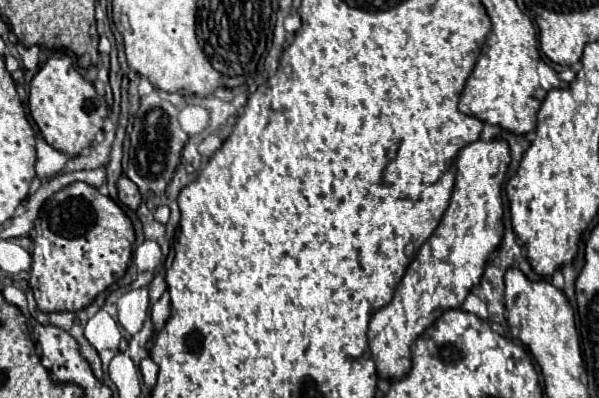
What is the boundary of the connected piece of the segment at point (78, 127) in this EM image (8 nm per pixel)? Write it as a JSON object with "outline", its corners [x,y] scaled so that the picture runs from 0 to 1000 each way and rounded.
{"outline":[[[93,128],[63,173],[57,198],[50,204],[47,264],[50,264],[53,299],[67,319],[77,354],[90,374],[97,374],[117,394],[124,394],[124,389],[137,384],[137,374],[150,369],[150,359],[157,354],[160,334],[170,324],[174,299],[180,289],[174,244],[167,244],[160,234],[157,214],[120,168],[120,148],[107,128]]]}

